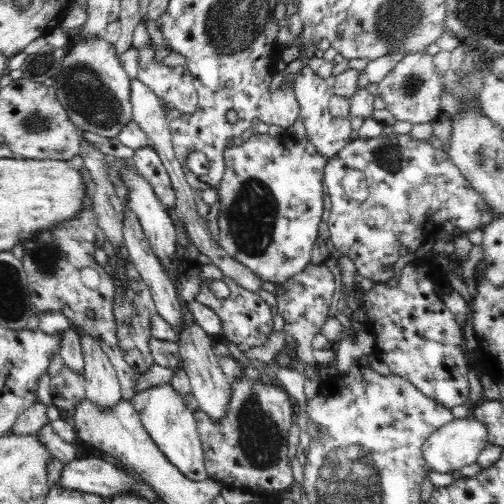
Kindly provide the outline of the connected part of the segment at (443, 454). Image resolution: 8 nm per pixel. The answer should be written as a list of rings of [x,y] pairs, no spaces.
[[[470,414],[464,418],[454,418],[433,432],[422,444],[423,456],[431,471],[452,474],[455,470],[476,463],[488,443],[486,425]]]

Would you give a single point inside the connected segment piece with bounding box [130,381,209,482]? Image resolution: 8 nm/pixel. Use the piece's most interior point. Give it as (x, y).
(164, 415)

